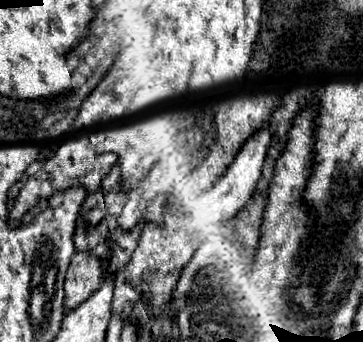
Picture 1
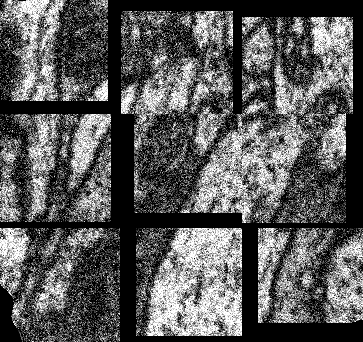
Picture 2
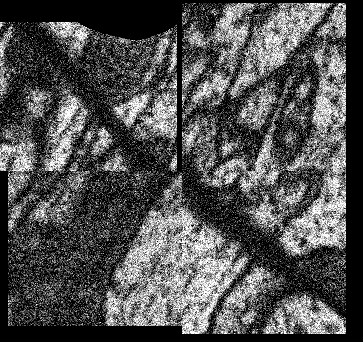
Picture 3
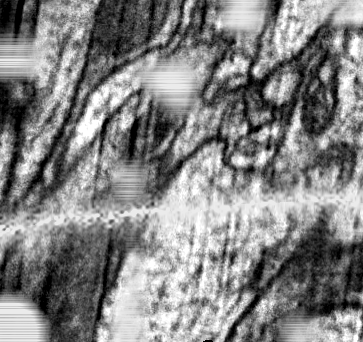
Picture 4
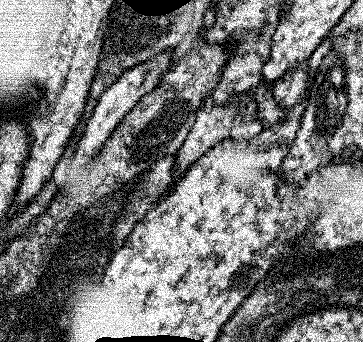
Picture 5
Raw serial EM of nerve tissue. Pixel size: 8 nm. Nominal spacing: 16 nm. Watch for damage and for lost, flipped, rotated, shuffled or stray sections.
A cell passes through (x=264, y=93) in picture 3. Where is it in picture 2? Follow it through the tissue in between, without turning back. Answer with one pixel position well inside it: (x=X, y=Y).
(x=257, y=55)

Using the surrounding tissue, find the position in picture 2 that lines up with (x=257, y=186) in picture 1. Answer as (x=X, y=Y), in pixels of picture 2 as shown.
(x=71, y=136)

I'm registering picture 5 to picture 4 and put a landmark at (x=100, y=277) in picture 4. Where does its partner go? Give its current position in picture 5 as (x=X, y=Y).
(x=88, y=277)

